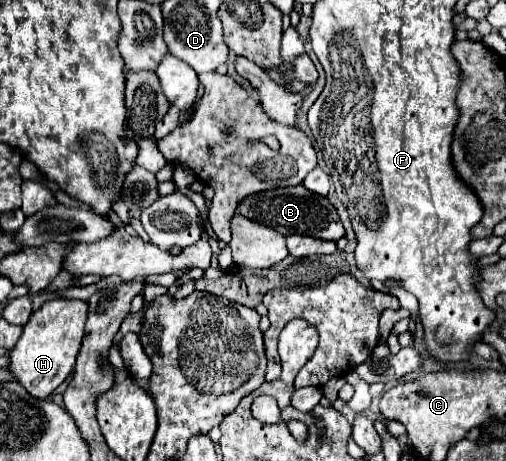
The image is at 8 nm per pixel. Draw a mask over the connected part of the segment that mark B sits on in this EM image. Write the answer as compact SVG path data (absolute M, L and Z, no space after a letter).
M302 184L294 186L294 188L272 188L272 190L250 194L238 204L236 214L244 216L248 220L254 220L262 226L274 228L276 232L280 232L284 236L306 234L312 238L332 240L332 242L338 242L344 236L344 226L338 218L336 208L330 204L330 200L308 192Z

